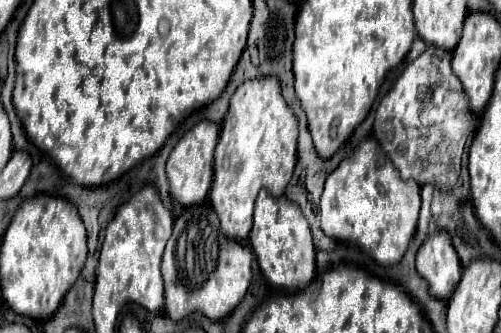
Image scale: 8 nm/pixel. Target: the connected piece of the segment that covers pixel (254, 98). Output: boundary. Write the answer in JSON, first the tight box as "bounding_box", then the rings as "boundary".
{"bounding_box":[211,77,299,241],"boundary":[[[277,77],[251,79],[237,87],[231,97],[229,111],[221,123],[219,143],[215,149],[211,205],[221,219],[225,235],[245,241],[251,233],[251,207],[261,189],[275,197],[285,193],[297,161],[299,121],[287,107]]]}

